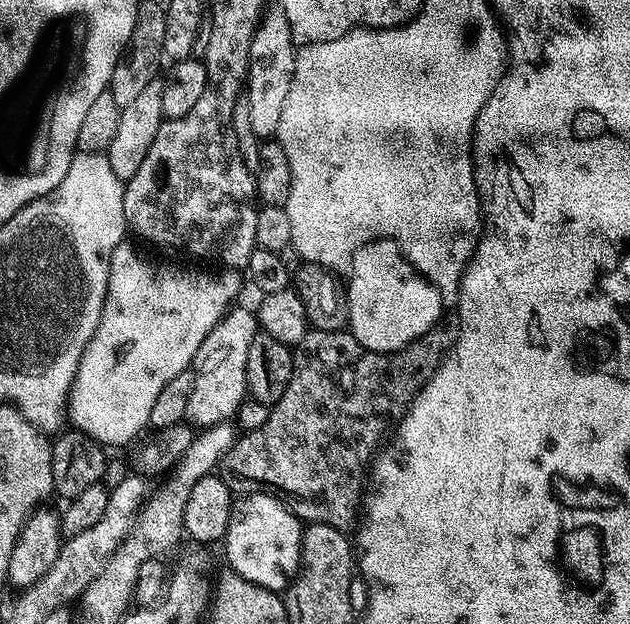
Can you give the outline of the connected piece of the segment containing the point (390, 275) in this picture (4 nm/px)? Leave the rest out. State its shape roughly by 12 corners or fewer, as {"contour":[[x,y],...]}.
{"contour":[[375,239],[352,257],[348,329],[394,352],[441,322],[439,291]]}

